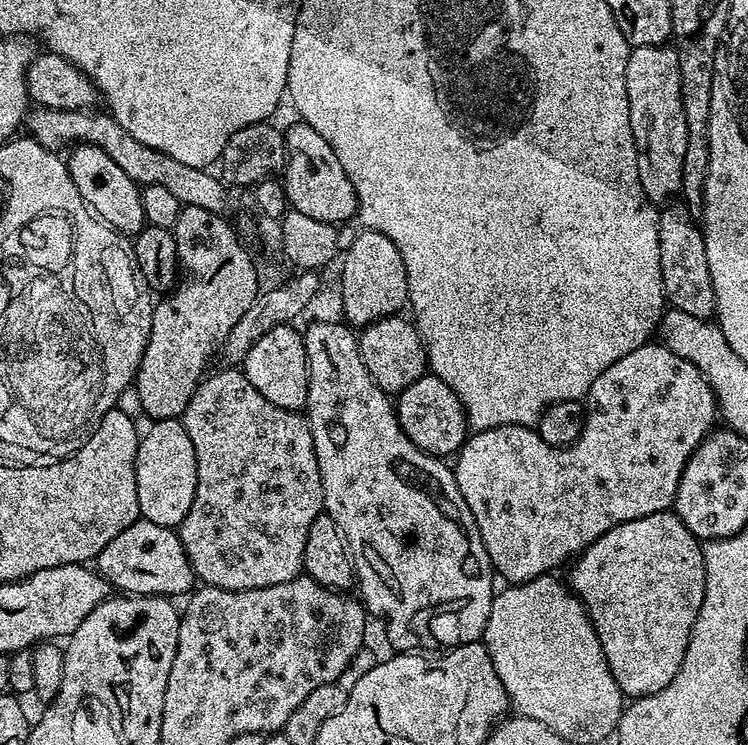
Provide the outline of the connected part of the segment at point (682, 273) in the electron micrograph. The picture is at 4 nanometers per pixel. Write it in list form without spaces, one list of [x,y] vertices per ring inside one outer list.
[[[672,202],[659,209],[658,250],[665,301],[685,314],[694,314],[694,318],[709,319],[716,311],[716,299],[714,282],[710,282],[710,266],[706,266],[704,233],[682,202]]]

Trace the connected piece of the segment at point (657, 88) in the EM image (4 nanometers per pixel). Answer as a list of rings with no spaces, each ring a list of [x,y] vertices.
[[[641,44],[629,51],[626,98],[630,106],[630,130],[634,130],[636,143],[638,178],[646,198],[660,206],[671,201],[675,192],[677,195],[681,191],[682,157],[686,154],[686,114],[682,114],[682,90],[675,47]]]

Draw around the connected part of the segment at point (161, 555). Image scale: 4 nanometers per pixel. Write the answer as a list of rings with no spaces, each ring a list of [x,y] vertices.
[[[143,518],[134,521],[113,538],[94,561],[94,567],[113,589],[133,596],[187,597],[197,587],[196,571],[175,528],[158,526]]]

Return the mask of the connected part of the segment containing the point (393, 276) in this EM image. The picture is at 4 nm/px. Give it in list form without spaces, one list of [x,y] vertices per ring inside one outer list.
[[[360,230],[352,245],[342,252],[344,265],[340,268],[340,304],[344,307],[343,319],[352,326],[363,326],[380,320],[383,316],[395,316],[408,303],[406,266],[398,246],[386,234]]]

